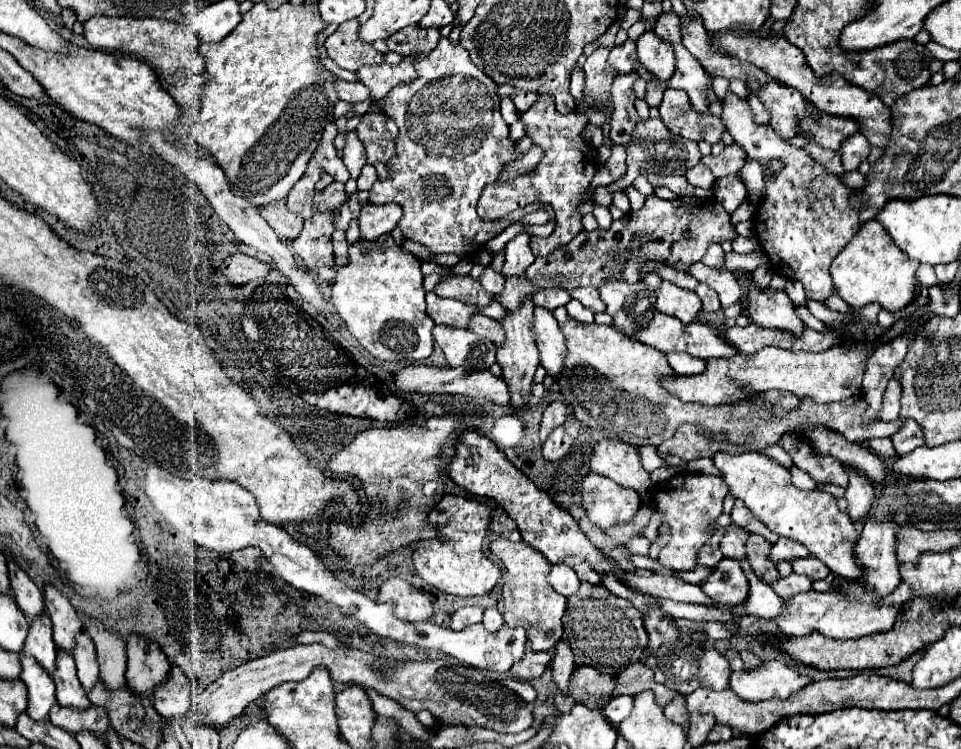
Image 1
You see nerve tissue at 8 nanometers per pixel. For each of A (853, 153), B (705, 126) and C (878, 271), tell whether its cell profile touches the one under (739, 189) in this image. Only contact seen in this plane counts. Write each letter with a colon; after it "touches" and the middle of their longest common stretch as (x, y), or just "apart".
A: apart
B: apart
C: apart

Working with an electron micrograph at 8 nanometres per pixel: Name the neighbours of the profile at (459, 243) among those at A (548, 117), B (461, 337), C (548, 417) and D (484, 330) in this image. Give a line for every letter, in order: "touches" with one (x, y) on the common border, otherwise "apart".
A: touches (477, 202)
B: apart
C: apart
D: apart

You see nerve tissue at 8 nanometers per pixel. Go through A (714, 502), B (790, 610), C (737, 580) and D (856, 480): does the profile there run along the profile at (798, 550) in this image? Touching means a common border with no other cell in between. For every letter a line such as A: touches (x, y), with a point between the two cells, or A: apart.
A: apart
B: apart
C: apart
D: apart

